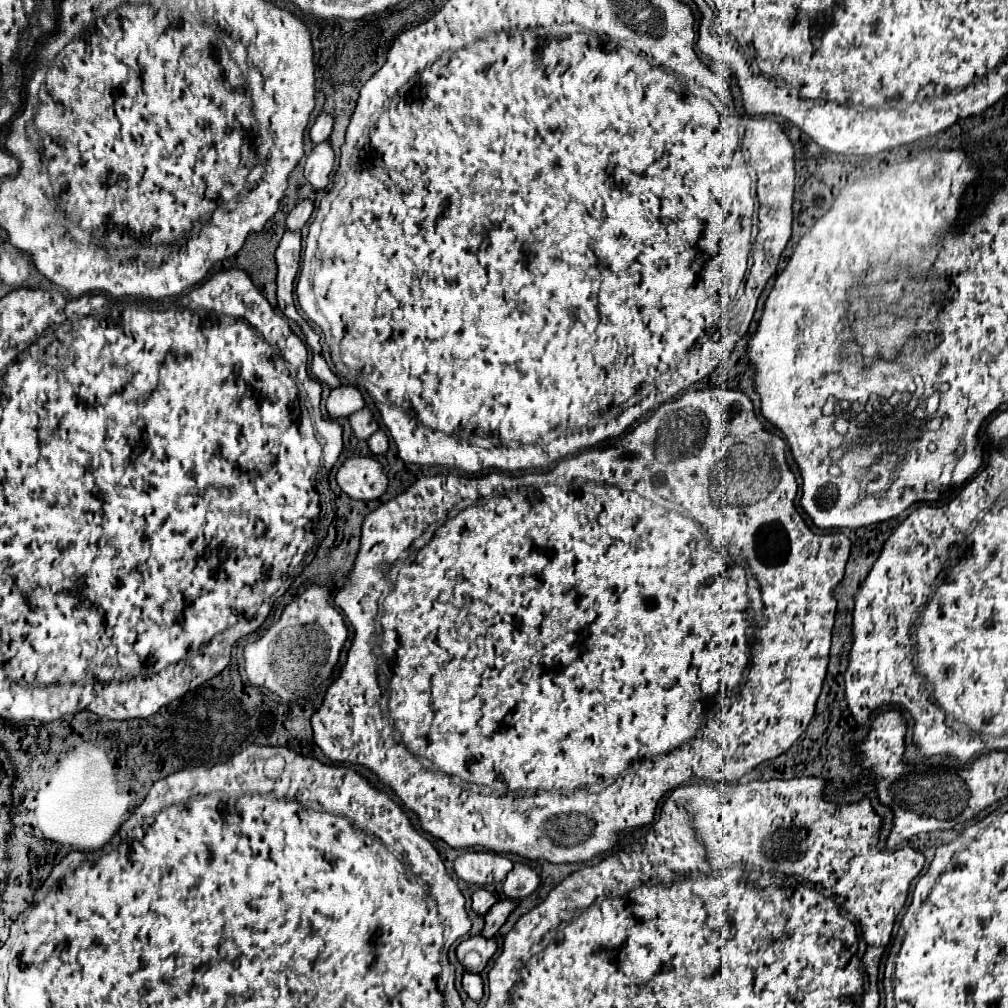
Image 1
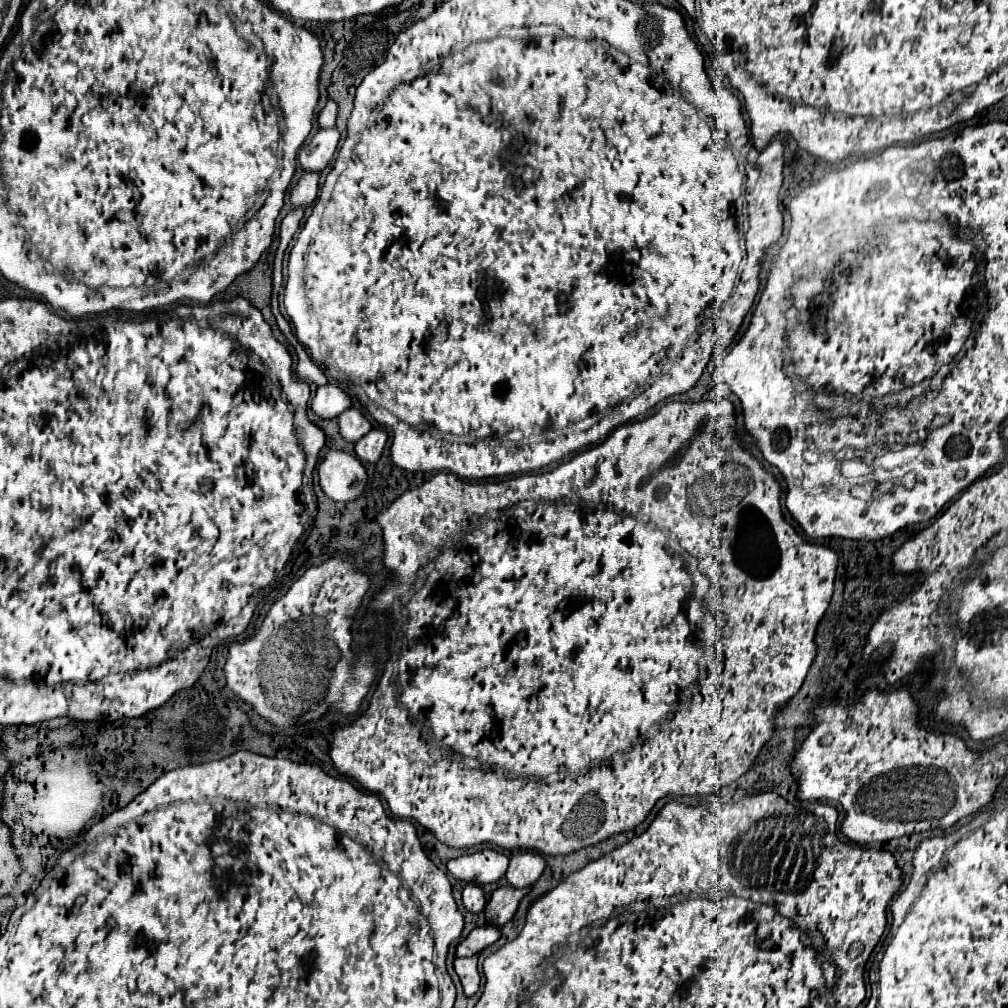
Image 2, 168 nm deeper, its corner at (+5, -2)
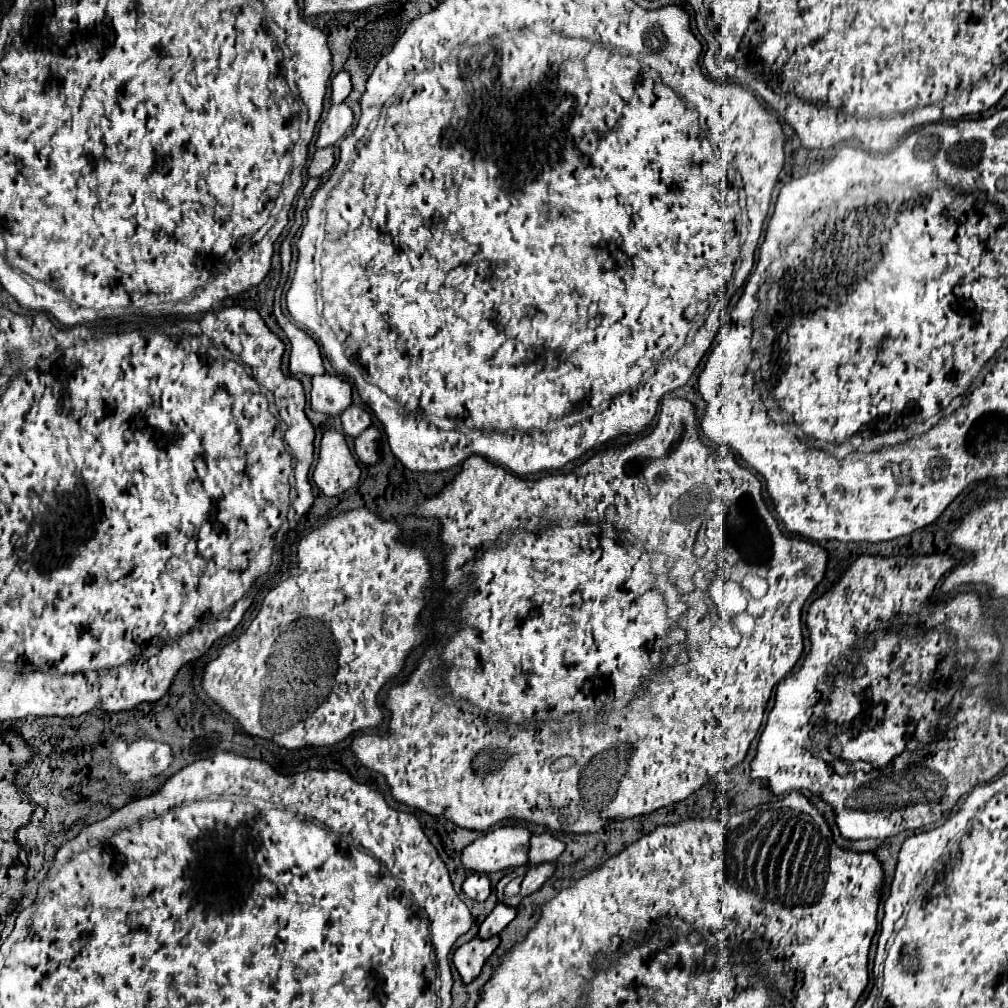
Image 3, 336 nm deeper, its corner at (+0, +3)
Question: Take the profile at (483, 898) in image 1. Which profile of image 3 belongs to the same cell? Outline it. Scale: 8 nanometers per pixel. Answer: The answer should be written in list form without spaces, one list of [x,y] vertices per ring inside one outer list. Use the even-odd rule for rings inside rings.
[[[470,874],[464,880],[462,890],[468,898],[472,898],[476,902],[484,902],[490,896],[490,878],[486,874]]]

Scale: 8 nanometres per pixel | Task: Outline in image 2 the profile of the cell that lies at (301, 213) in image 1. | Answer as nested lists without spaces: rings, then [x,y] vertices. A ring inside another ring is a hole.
[[[303,173],[303,177],[299,179],[299,183],[291,189],[291,205],[293,209],[299,207],[311,207],[317,199],[317,181],[319,175],[317,173]]]

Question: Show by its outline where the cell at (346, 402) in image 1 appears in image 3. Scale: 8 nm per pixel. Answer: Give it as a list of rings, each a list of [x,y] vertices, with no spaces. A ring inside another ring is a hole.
[[[314,376],[310,392],[310,408],[322,414],[340,414],[352,404],[352,388],[340,376]]]

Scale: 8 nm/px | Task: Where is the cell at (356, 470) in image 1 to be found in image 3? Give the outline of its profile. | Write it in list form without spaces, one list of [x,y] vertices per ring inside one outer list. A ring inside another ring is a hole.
[[[326,430],[320,442],[320,458],[314,468],[312,480],[324,496],[338,496],[348,488],[356,486],[360,468],[348,450],[344,434]]]

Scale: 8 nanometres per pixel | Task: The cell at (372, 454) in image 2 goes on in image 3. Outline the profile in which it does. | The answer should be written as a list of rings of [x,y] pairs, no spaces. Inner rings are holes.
[[[370,426],[366,428],[356,440],[354,440],[354,448],[356,448],[356,456],[360,458],[362,464],[372,466],[378,462],[378,444],[380,444],[380,432]]]

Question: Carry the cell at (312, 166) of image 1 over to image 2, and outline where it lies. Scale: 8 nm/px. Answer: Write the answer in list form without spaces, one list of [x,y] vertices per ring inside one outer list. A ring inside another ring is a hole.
[[[321,129],[315,137],[311,137],[301,149],[299,149],[299,163],[303,171],[307,173],[321,173],[331,157],[335,155],[335,147],[339,143],[339,131],[337,129]]]

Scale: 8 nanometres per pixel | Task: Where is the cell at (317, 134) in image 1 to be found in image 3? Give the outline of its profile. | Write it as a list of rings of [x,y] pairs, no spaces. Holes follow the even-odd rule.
[[[340,70],[334,78],[332,78],[332,102],[334,104],[342,104],[346,100],[346,96],[350,94],[350,76],[346,70]]]

